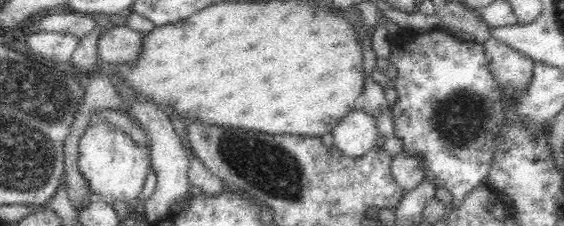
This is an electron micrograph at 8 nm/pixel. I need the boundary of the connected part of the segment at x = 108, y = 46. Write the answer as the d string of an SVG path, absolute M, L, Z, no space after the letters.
M126 25L108 26L97 42L100 62L130 66L140 56L144 36L142 32L134 31Z

